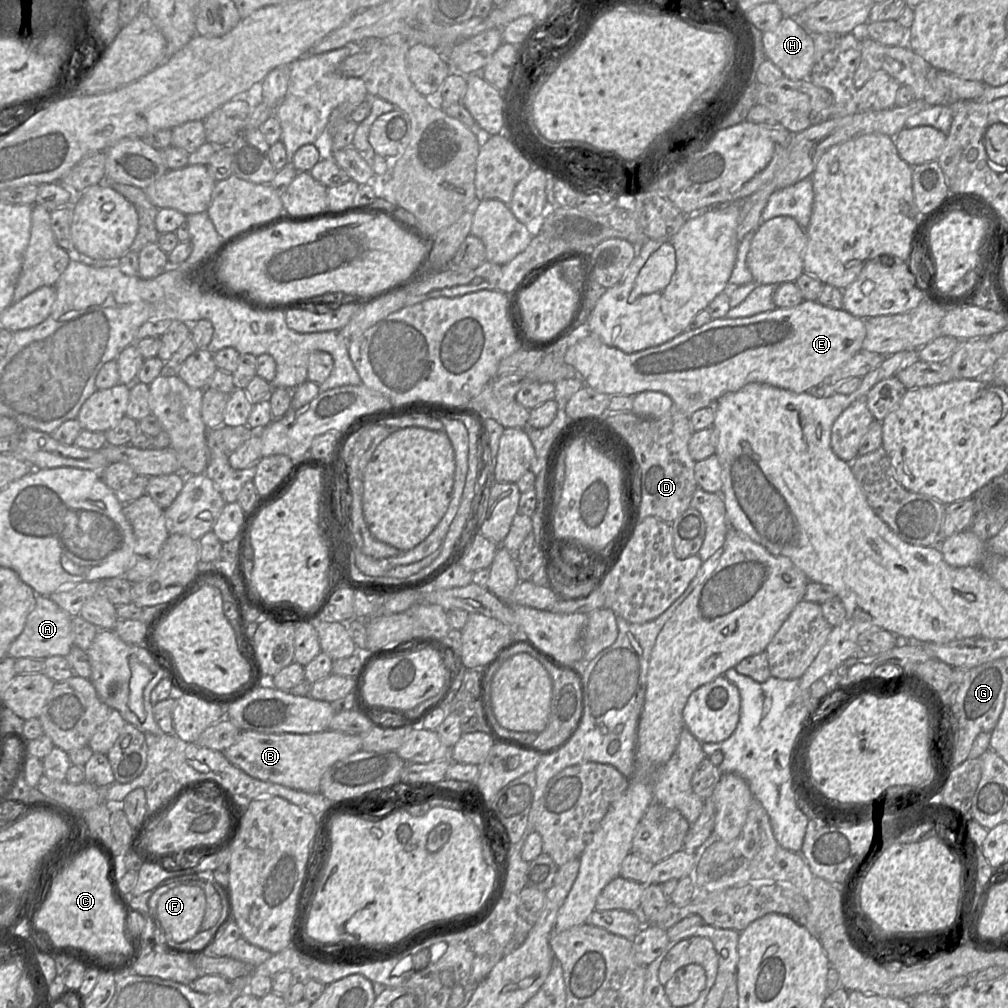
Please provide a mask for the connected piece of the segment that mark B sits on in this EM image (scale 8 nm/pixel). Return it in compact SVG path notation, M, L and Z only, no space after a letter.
M242 730L223 755L248 775L292 789L318 793L325 771L338 760L361 750L361 737L334 730L310 734L262 733Z

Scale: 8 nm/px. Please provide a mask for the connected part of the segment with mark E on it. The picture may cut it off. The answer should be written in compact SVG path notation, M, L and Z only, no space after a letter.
M803 300L791 308L776 307L749 317L716 318L696 329L687 329L670 341L635 353L625 353L607 346L595 335L588 335L566 351L564 361L573 366L584 385L608 394L636 395L643 391L659 391L671 397L687 417L697 410L714 405L729 392L735 392L749 383L764 383L795 393L809 391L821 385L841 365L862 350L866 336L864 319L846 310L833 309L817 300Z

